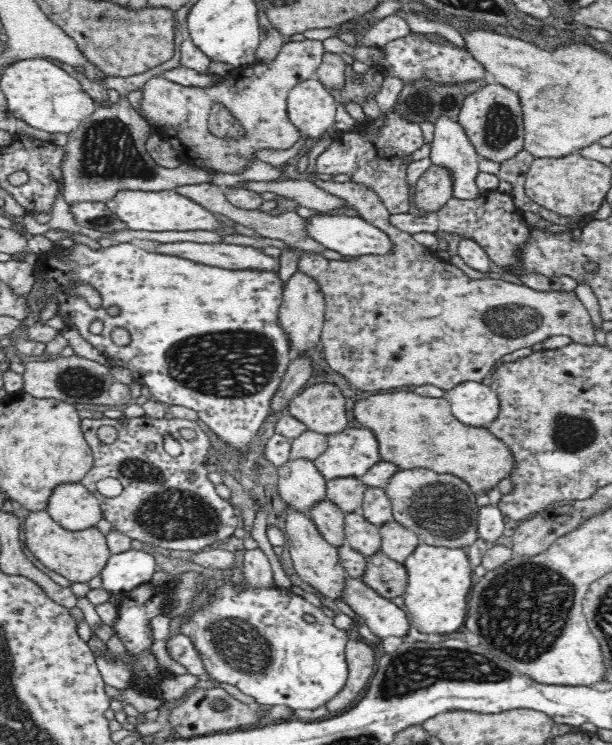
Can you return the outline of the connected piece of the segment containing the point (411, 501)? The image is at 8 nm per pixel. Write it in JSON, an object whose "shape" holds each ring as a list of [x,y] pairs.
{"shape":[[[418,467],[399,469],[384,489],[392,505],[393,519],[414,532],[419,543],[460,548],[472,545],[479,538],[476,493],[461,478]]]}

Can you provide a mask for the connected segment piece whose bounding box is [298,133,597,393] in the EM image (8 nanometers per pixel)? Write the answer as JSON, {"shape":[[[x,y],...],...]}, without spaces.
{"shape":[[[337,133],[325,134],[323,138],[312,148],[307,158],[307,170],[313,183],[320,188],[326,190],[334,196],[339,196],[344,200],[347,200],[351,206],[355,206],[355,209],[360,216],[366,221],[371,223],[372,226],[378,227],[378,229],[384,231],[388,237],[390,237],[390,243],[392,243],[392,250],[386,252],[386,254],[362,254],[362,257],[353,257],[348,262],[341,260],[327,260],[324,259],[318,253],[304,253],[300,258],[298,269],[304,273],[308,273],[310,277],[316,279],[316,283],[320,285],[320,292],[326,299],[326,312],[324,315],[324,325],[321,333],[322,348],[324,351],[325,359],[330,368],[341,374],[347,382],[353,387],[358,388],[360,391],[373,391],[374,392],[387,392],[391,388],[398,388],[398,386],[422,386],[424,384],[432,384],[432,386],[438,386],[442,391],[448,393],[452,388],[462,382],[476,381],[482,382],[488,374],[490,374],[495,367],[501,363],[503,356],[514,352],[514,350],[520,350],[520,348],[531,348],[535,344],[544,343],[549,337],[566,336],[572,340],[572,343],[592,346],[596,345],[595,340],[595,327],[591,322],[591,317],[586,311],[586,308],[582,305],[582,302],[576,297],[574,291],[572,294],[561,294],[560,292],[537,292],[528,286],[521,285],[519,281],[513,281],[511,279],[498,278],[488,275],[484,279],[472,279],[468,277],[460,268],[456,267],[456,264],[447,262],[446,260],[439,258],[434,251],[416,241],[412,237],[412,234],[408,234],[399,228],[396,228],[393,224],[390,224],[388,209],[384,207],[380,197],[366,185],[358,185],[352,181],[344,183],[330,182],[324,180],[318,180],[314,177],[314,168],[316,165],[317,157],[330,145],[334,136]]]}

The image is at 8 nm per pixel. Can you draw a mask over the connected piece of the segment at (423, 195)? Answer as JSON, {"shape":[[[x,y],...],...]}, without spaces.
{"shape":[[[430,165],[416,181],[414,204],[420,212],[434,212],[453,197],[453,176],[443,166]]]}

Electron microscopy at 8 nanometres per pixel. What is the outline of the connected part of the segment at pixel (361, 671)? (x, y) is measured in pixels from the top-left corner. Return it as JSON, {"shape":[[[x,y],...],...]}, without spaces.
{"shape":[[[350,639],[347,642],[345,657],[349,670],[346,684],[332,700],[325,704],[326,708],[335,714],[347,710],[358,698],[358,694],[364,692],[364,688],[373,677],[374,664],[376,664],[374,649],[360,640]]]}

